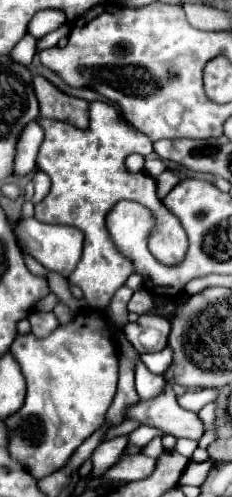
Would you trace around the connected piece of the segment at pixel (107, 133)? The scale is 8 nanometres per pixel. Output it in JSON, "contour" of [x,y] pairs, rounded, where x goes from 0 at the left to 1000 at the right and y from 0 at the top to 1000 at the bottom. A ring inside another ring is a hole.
{"contour":[[[392,205],[384,233],[384,254],[362,262],[168,237],[194,282],[168,298],[159,338],[211,350],[220,386],[151,410],[151,439],[194,451],[272,451],[280,439],[289,455],[323,455],[366,471],[358,515],[323,547],[297,555],[297,567],[358,584],[384,620],[453,624],[496,584],[522,579],[573,547],[565,527],[496,503],[453,459],[453,435],[513,402],[599,406],[659,427],[668,455],[651,463],[642,495],[685,527],[772,531],[806,507],[806,471],[772,443],[703,414],[703,406],[685,406],[668,362],[634,350],[556,350],[539,342],[539,318],[573,306],[651,310],[659,286],[625,270],[599,270],[599,262],[530,241],[530,233],[461,205]]]}

